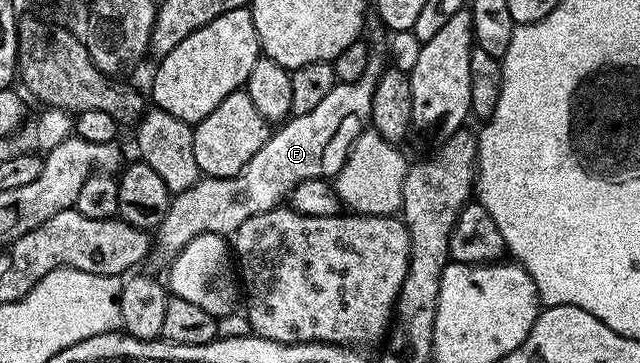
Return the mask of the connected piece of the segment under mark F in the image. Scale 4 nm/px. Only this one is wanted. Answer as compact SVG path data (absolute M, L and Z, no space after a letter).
M373 53L366 65L366 73L362 73L362 77L358 77L358 81L337 82L336 87L330 89L330 94L313 111L292 115L287 121L281 122L269 134L266 145L262 145L262 149L258 149L258 153L254 153L254 157L250 157L248 164L234 177L225 179L201 177L193 187L175 195L166 217L160 222L160 226L155 228L155 250L157 247L162 254L168 255L167 257L175 257L192 238L198 237L199 234L235 236L242 221L246 221L258 213L273 211L274 208L281 206L302 181L307 179L331 180L348 160L348 154L356 138L369 126L372 117L374 89L385 69L385 64L380 64L380 55Z

